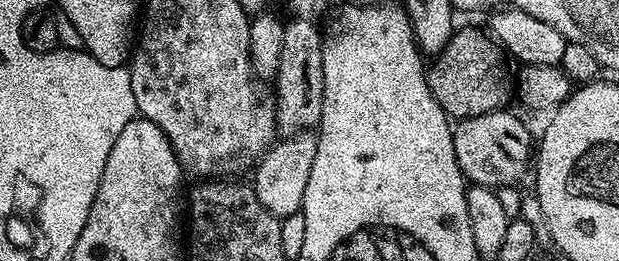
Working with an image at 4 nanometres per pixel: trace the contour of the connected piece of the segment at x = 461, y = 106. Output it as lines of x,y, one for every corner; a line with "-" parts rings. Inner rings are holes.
458,28
451,40
445,44
444,51
436,54
428,62
425,78
431,87
431,95
437,100
439,107
443,107
443,111
450,119
464,119
496,113
508,106
505,104
508,103
509,96
511,98
514,96
515,81
511,73
509,77
509,69
505,66
505,61
507,62
506,54
501,46
493,40
492,36
484,28
481,29

